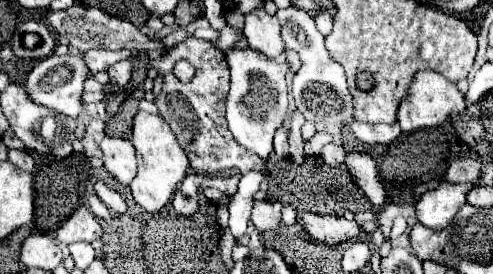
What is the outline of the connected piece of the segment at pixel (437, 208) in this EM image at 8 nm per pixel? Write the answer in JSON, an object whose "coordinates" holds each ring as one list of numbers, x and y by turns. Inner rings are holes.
{"coordinates":[[448,180,440,182,438,188,428,190,416,202,418,222,434,230,444,230,452,222,460,206,466,202,468,192,468,184,452,184]]}

